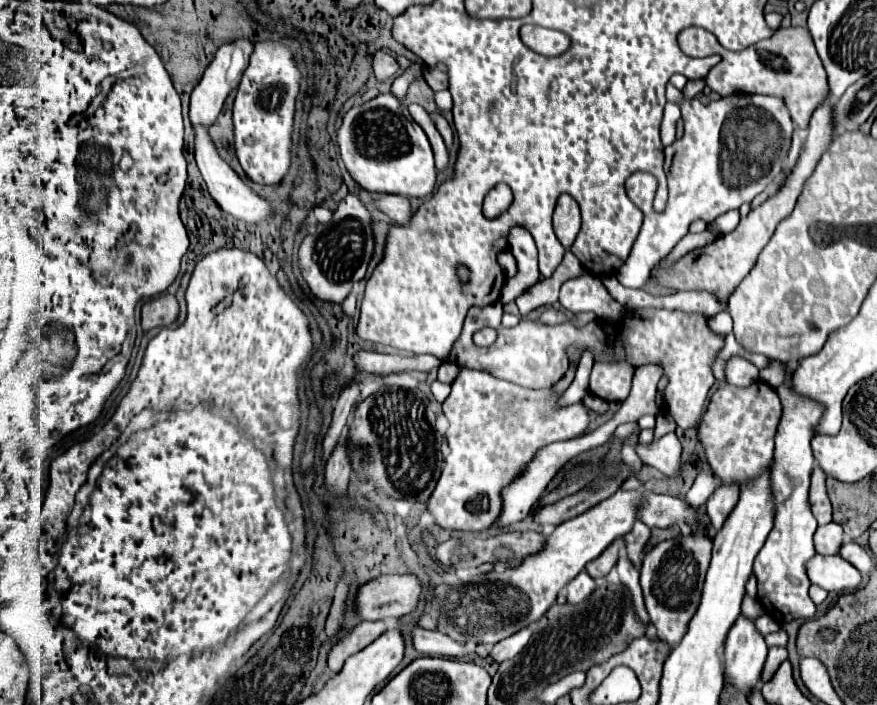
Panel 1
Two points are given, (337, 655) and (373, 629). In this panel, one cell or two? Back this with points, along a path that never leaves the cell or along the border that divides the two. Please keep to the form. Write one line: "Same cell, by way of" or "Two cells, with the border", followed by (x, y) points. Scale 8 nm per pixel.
Same cell, by way of (353, 637)

